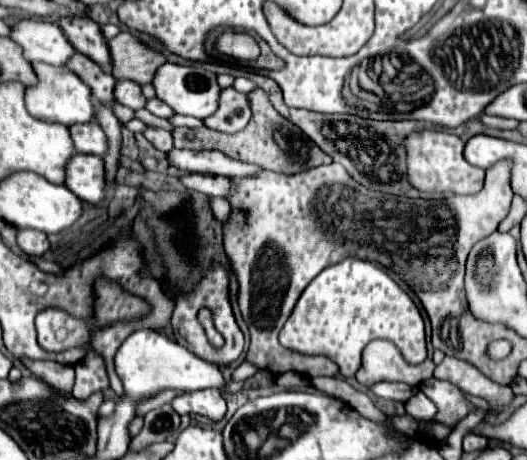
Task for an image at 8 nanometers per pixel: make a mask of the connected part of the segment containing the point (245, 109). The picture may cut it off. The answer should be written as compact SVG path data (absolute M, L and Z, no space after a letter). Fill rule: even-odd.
M223 88L219 92L217 110L203 120L203 124L211 130L219 130L225 134L235 134L247 126L251 118L251 108L247 102L247 94L241 94L233 88Z

